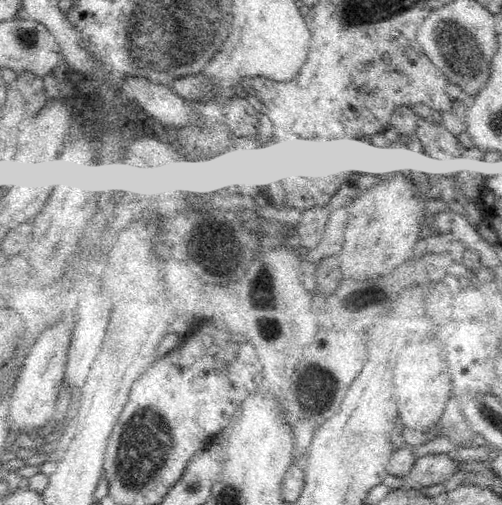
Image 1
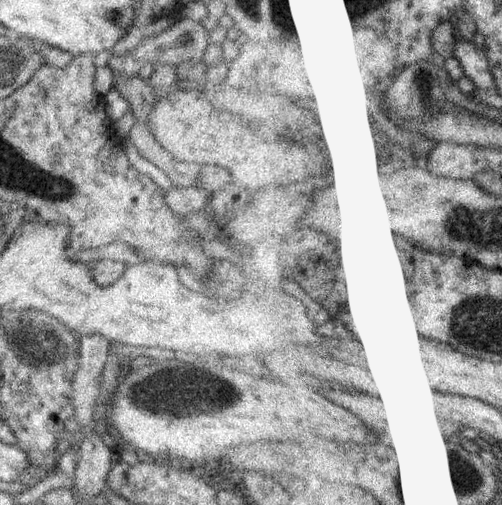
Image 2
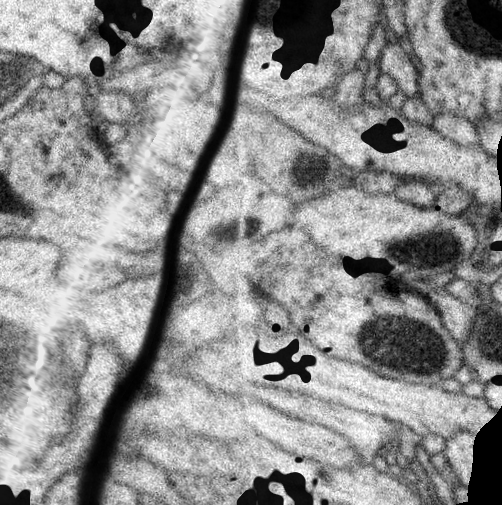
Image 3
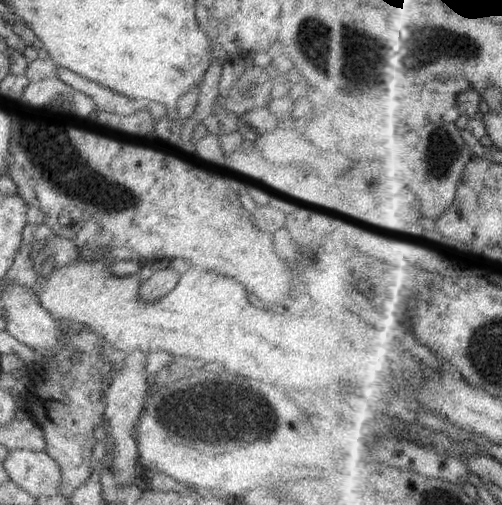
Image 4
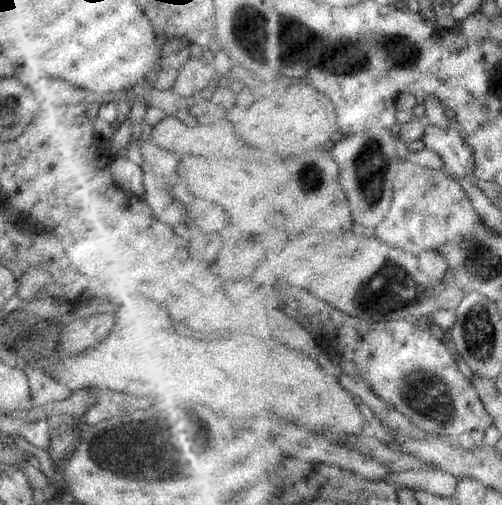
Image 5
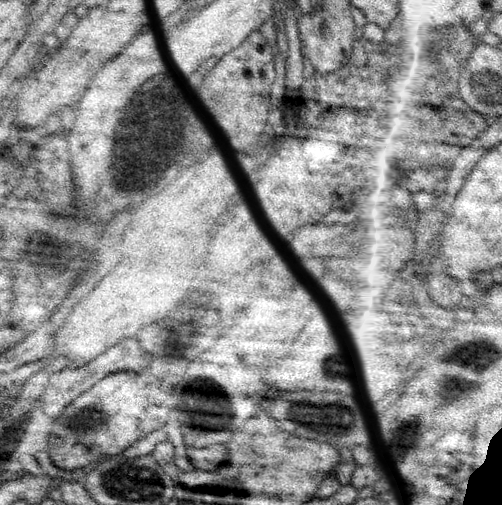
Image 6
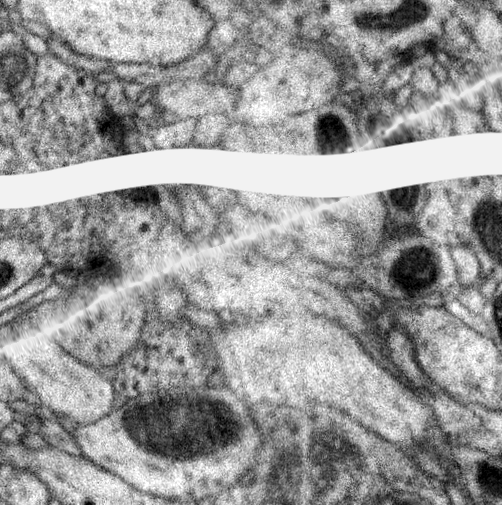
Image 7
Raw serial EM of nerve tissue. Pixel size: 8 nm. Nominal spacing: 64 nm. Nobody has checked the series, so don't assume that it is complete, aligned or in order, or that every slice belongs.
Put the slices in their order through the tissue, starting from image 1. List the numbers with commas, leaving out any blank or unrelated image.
1, 3, 2, 4, 5, 6, 7

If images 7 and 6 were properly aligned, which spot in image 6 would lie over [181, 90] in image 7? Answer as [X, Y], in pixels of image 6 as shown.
[401, 244]

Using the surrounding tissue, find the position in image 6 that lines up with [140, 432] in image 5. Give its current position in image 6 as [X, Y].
[173, 126]

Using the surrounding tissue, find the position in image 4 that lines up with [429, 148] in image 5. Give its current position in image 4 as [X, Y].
[494, 143]

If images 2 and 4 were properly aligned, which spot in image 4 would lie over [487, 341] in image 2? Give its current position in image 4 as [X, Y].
[492, 368]

